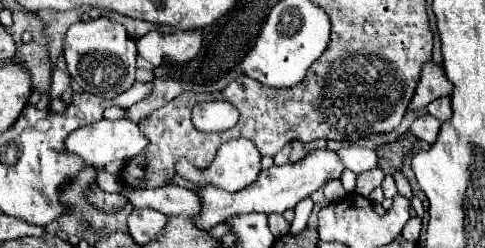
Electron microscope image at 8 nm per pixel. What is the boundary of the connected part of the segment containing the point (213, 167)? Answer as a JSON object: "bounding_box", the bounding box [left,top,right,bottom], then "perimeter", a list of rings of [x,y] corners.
{"bounding_box":[175,137,261,191],"perimeter":[[[241,137],[241,139],[233,139],[233,141],[223,143],[217,151],[215,161],[207,169],[199,171],[192,164],[188,164],[188,159],[182,157],[177,161],[175,170],[179,176],[190,181],[193,185],[211,183],[211,185],[221,187],[225,191],[239,191],[239,189],[245,189],[247,185],[255,183],[255,177],[261,171],[261,153],[259,153],[259,149],[255,149],[253,141],[247,141]]]}

